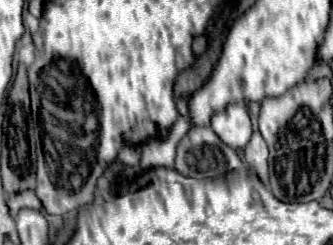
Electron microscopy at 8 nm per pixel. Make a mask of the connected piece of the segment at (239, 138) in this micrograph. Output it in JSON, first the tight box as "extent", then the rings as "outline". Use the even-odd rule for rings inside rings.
{"extent":[212,104,252,148],"outline":[[[228,104],[222,112],[216,112],[212,116],[212,128],[224,144],[230,144],[230,148],[244,148],[252,136],[246,104]]]}

